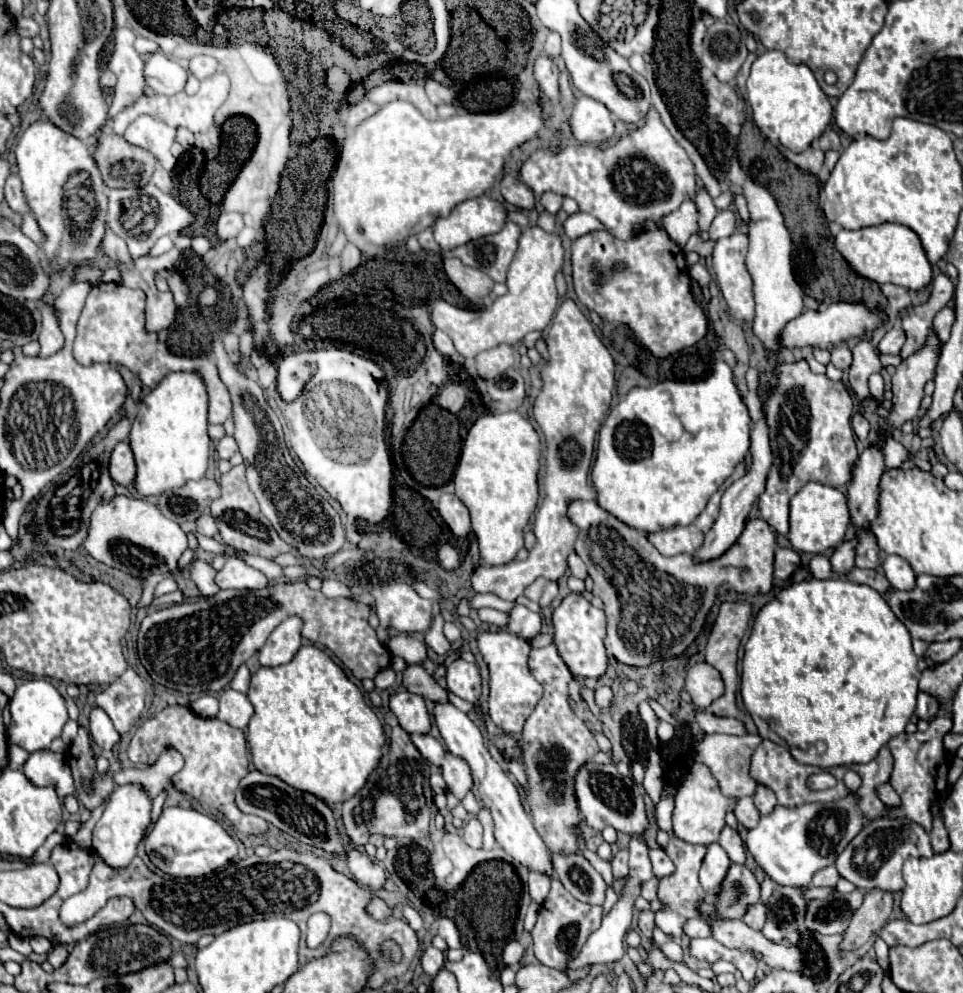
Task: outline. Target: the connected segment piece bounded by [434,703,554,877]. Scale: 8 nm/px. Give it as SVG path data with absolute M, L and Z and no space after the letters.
M452 703L434 705L434 723L436 723L436 727L438 727L438 731L440 731L446 747L448 747L448 751L458 755L458 757L462 757L462 759L466 759L466 763L470 763L470 769L474 771L474 779L476 779L476 785L478 785L480 799L492 811L494 825L496 825L494 835L496 835L496 841L502 845L502 849L516 863L528 867L530 871L538 871L538 873L544 873L544 875L552 877L554 875L554 867L552 867L550 851L544 845L544 841L538 835L538 831L534 829L530 815L524 811L520 791L516 789L516 785L508 779L508 775L502 771L502 767L488 753L480 729L470 721L470 717L466 713L456 709Z

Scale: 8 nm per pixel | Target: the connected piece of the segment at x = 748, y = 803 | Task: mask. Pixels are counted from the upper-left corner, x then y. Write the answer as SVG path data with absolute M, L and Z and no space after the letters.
M740 797L736 803L736 809L734 809L734 815L736 815L738 823L744 825L746 829L756 827L760 821L760 813L758 813L752 797Z

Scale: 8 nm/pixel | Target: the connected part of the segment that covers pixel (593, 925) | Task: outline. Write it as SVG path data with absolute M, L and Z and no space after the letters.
M552 879L552 889L548 899L542 903L538 921L532 929L532 941L534 941L534 955L536 959L552 969L564 969L568 963L580 953L582 945L600 927L602 921L602 907L590 907L588 903L582 903L574 899L564 885L558 879Z

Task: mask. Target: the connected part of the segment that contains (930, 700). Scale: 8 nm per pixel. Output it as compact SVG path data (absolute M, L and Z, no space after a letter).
M920 693L918 695L918 707L916 707L916 715L918 715L918 719L924 719L924 721L932 721L934 717L936 717L936 713L938 713L938 701L932 697L932 695L928 695L928 693Z

